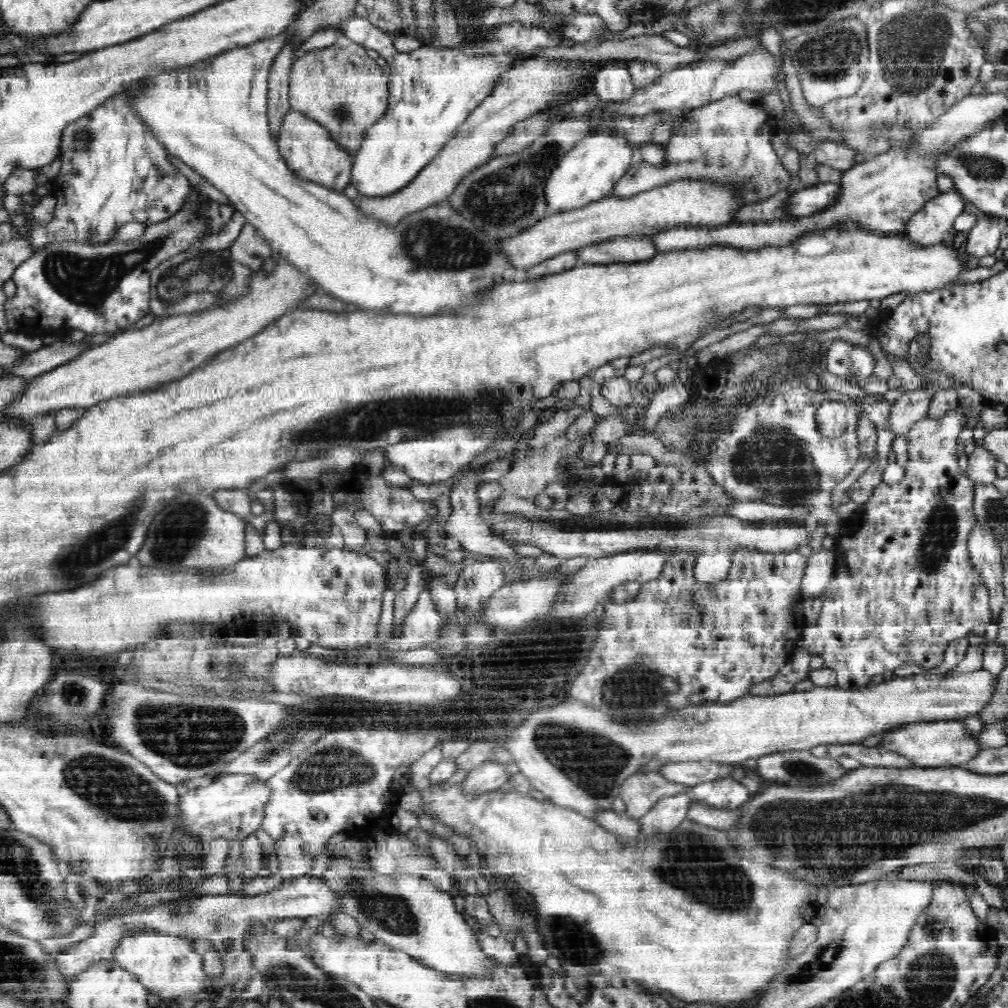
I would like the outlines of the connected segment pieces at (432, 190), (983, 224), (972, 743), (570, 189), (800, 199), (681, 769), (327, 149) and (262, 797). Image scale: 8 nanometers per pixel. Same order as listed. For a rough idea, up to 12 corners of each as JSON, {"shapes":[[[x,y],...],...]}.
{"shapes":[[[536,57],[502,73],[457,136],[410,184],[360,196],[394,225],[446,202],[491,160],[516,123],[593,80],[581,66]],[[987,217],[966,234],[965,252],[979,259],[994,254],[1001,224]],[[962,720],[914,721],[882,746],[913,766],[963,766],[981,748]],[[592,133],[551,170],[550,214],[610,195],[632,166],[620,136]],[[818,182],[788,198],[799,219],[835,204],[840,182]],[[708,760],[666,763],[668,781],[696,786],[730,777],[734,764]],[[290,110],[277,146],[298,177],[344,192],[353,159]],[[242,774],[181,790],[181,830],[208,844],[261,828],[271,788]]]}

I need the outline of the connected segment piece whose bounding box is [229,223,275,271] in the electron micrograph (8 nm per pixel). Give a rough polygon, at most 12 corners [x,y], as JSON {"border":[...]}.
{"border":[[252,224],[229,247],[234,260],[259,270],[275,254]]}

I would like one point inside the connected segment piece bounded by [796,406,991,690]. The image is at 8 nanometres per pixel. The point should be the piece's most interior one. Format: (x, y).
(903, 590)

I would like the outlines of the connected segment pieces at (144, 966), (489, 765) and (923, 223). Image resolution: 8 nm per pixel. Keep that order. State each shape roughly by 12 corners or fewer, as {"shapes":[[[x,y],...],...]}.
{"shapes":[[[152,930],[112,958],[166,1000],[208,984],[192,940]],[[484,761],[462,783],[466,793],[487,793],[510,778],[507,765]],[[956,190],[940,193],[899,232],[916,246],[944,241],[965,210]]]}

